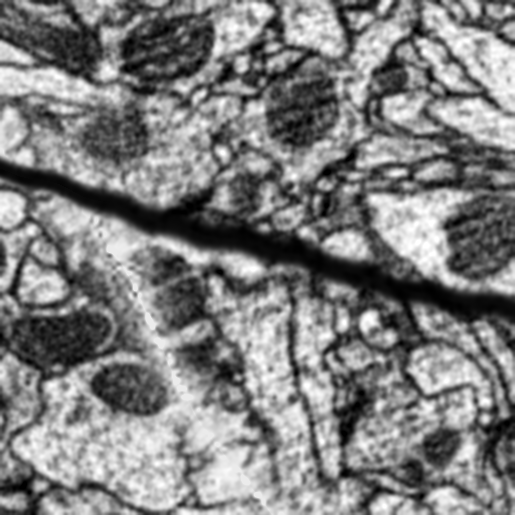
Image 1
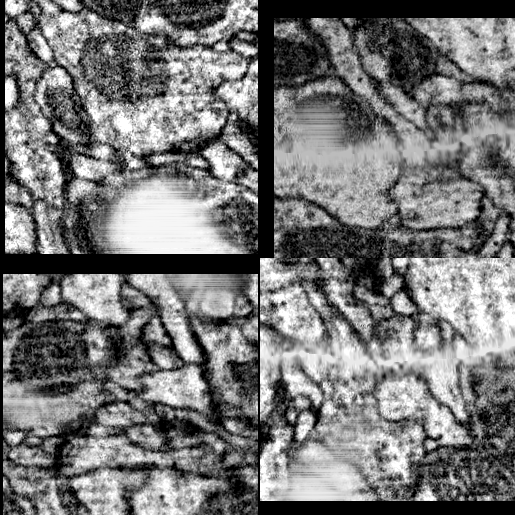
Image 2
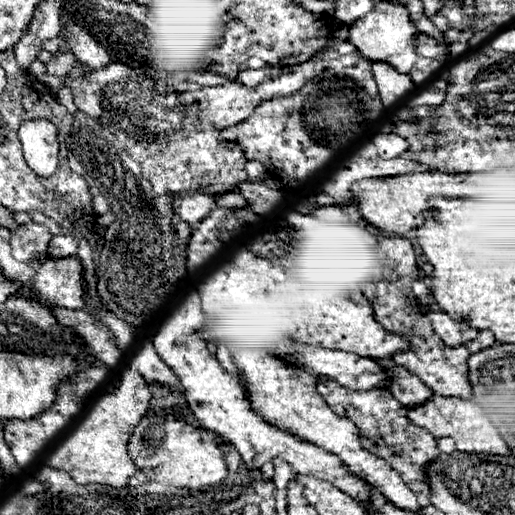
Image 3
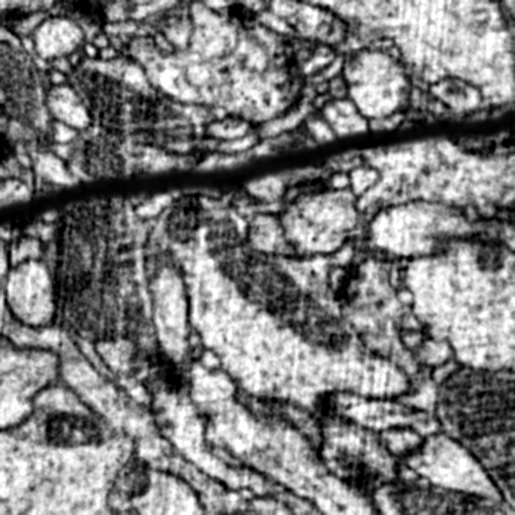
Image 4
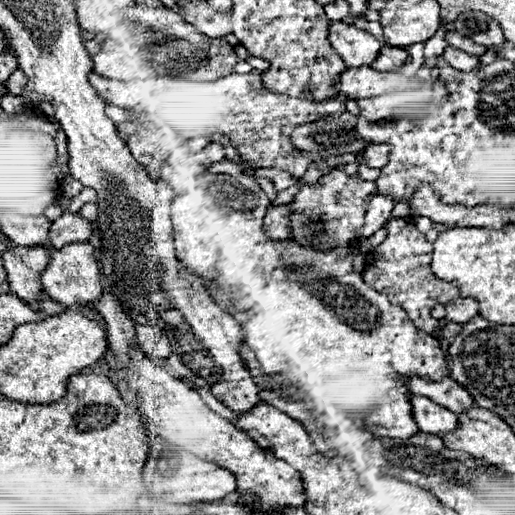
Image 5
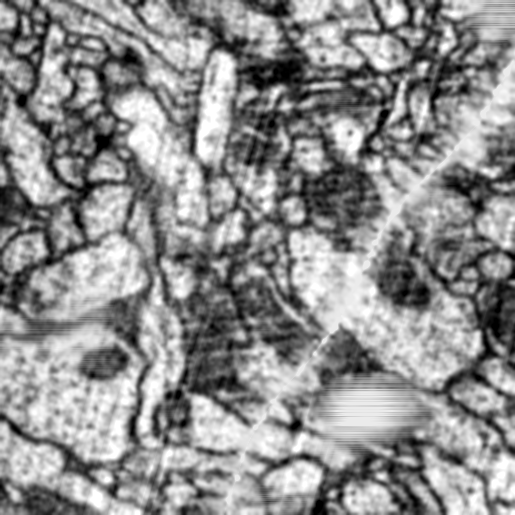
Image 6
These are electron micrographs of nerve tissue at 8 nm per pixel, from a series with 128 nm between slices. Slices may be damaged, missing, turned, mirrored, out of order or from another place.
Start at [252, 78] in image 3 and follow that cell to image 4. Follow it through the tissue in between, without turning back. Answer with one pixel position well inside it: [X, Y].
[229, 129]

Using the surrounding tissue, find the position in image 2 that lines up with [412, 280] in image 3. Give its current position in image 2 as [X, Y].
[388, 273]

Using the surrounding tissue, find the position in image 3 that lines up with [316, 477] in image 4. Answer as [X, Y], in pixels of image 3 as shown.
[336, 439]

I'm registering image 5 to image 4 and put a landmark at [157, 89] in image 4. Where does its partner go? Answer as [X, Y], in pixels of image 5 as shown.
[175, 18]

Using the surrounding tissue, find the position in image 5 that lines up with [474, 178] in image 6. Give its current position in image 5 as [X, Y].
[431, 215]

